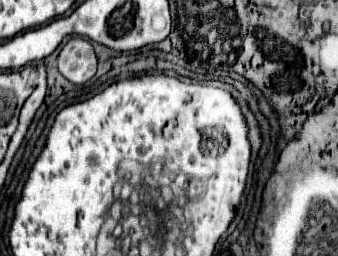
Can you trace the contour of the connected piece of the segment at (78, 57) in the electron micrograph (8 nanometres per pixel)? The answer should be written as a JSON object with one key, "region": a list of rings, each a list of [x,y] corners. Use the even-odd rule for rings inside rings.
{"region":[[[82,37],[70,39],[58,55],[58,71],[74,85],[84,85],[96,73],[96,53],[90,41]]]}

